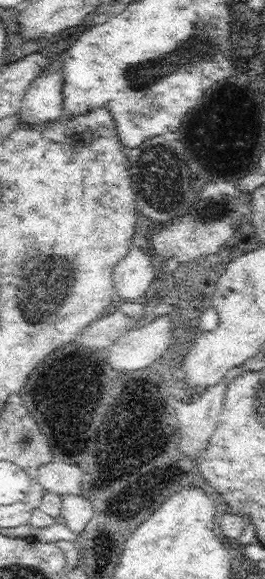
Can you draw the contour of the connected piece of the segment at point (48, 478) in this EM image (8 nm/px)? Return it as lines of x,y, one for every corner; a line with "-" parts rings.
45,464
38,473
38,482
49,492
62,494
78,489
80,470
73,464

